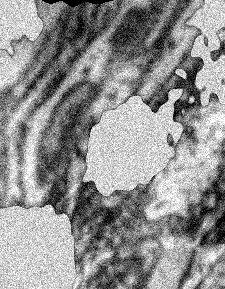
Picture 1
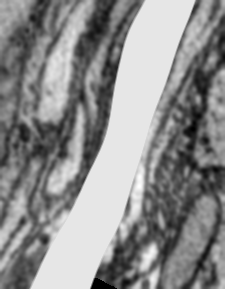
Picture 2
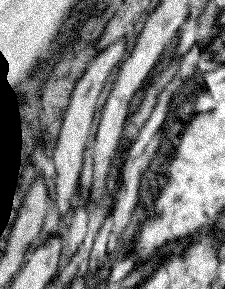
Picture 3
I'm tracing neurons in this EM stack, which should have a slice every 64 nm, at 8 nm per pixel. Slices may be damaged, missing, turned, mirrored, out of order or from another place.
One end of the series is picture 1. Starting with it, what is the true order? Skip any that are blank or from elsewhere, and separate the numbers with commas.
1, 2, 3

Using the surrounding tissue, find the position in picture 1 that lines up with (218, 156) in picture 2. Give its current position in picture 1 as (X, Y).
(163, 214)

